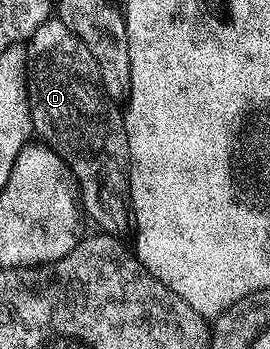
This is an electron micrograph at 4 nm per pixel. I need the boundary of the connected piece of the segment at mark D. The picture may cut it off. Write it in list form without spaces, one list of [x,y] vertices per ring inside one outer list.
[[[48,17],[38,29],[34,31],[32,37],[26,43],[27,51],[27,87],[28,87],[28,107],[30,108],[30,116],[32,117],[32,129],[35,137],[39,139],[45,146],[49,146],[51,150],[68,166],[68,170],[75,178],[80,196],[80,204],[85,215],[88,214],[92,218],[96,218],[100,214],[100,202],[104,205],[104,210],[110,217],[116,218],[120,214],[120,209],[125,209],[126,195],[128,193],[128,137],[126,136],[126,128],[124,127],[124,115],[121,107],[113,99],[109,98],[108,93],[102,88],[100,77],[98,76],[98,64],[94,64],[94,56],[90,56],[90,48],[86,48],[86,44],[82,40],[78,40],[78,36],[74,36],[74,32],[70,32],[70,28],[66,28],[66,24],[60,22],[59,17]]]

